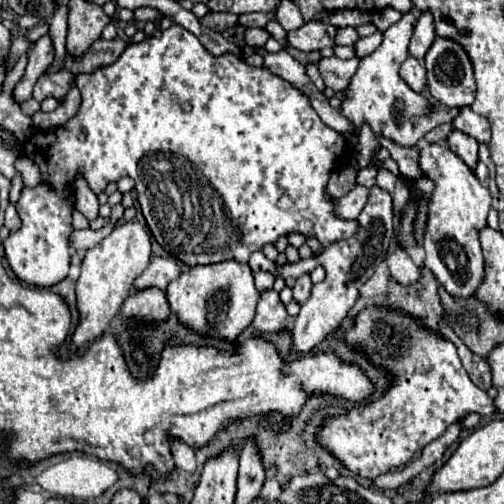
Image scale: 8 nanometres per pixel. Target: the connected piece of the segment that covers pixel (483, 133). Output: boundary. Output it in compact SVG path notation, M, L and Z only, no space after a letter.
M471 107L459 109L457 117L453 119L453 125L457 131L463 131L463 133L475 137L479 143L489 143L489 139L491 139L491 129L489 129L487 117L473 113Z

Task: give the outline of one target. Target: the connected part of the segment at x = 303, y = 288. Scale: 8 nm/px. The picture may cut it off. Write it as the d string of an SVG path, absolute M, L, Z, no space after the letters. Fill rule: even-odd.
M309 273L301 275L301 277L297 279L295 287L293 287L293 297L295 297L295 301L299 301L299 303L305 303L305 301L307 301L307 297L311 295L311 287L313 287L313 283L311 283L311 277L309 277Z

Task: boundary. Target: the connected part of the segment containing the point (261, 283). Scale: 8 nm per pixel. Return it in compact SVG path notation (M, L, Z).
M259 271L259 273L255 273L255 287L257 287L259 291L269 289L269 287L273 285L273 281L275 281L275 277L273 277L269 271Z

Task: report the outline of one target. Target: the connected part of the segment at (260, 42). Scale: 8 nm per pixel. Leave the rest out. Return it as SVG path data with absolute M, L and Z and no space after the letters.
M249 29L245 35L245 41L253 47L263 47L267 43L267 39L269 39L269 35L263 29Z

